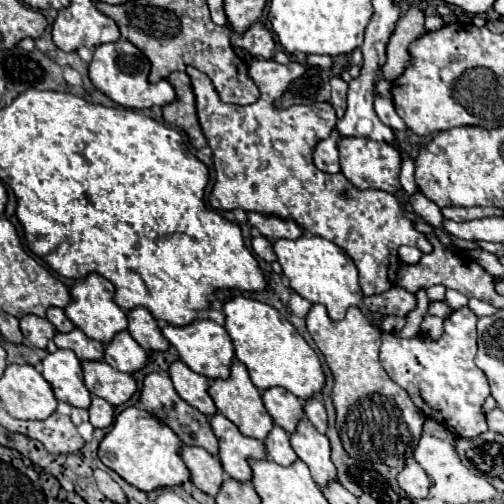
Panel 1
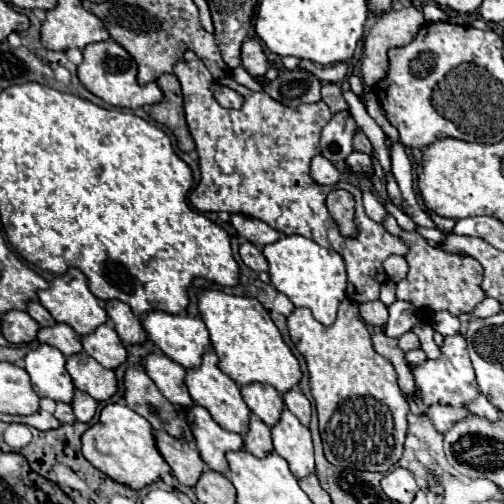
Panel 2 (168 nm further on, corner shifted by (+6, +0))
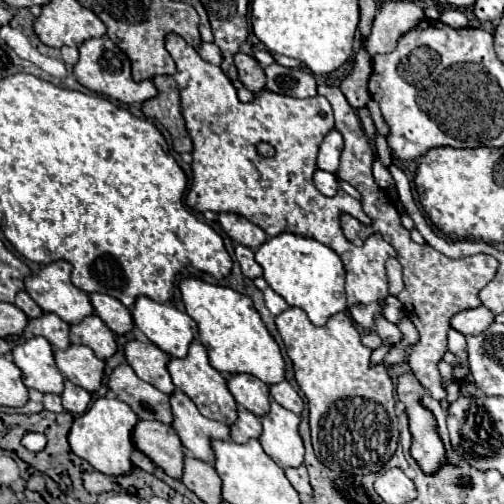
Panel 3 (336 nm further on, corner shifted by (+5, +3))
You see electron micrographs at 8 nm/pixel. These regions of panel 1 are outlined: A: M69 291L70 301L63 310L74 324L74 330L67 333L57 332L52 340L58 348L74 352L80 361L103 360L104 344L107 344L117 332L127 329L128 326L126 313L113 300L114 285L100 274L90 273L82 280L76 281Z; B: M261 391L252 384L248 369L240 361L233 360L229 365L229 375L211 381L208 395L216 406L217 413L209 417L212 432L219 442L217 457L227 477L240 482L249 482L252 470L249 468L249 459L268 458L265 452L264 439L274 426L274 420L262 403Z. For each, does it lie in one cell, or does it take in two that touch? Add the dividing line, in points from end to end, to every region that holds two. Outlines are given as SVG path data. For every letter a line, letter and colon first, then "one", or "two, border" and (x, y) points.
A: two, border (74, 327), (81, 329), (89, 337), (97, 339), (103, 344)
B: two, border (217, 413), (224, 415), (244, 435), (255, 437), (262, 441)

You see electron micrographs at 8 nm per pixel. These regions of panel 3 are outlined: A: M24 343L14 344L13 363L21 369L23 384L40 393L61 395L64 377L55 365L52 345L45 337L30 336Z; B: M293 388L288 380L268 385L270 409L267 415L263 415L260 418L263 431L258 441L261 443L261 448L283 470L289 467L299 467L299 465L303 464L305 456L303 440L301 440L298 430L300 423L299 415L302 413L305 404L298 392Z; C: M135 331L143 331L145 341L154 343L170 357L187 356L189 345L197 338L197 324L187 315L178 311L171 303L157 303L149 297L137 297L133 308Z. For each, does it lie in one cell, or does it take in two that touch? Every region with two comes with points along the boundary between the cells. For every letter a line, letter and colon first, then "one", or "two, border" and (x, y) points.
A: one
B: two, border (270, 400), (275, 400), (298, 416)
C: one

